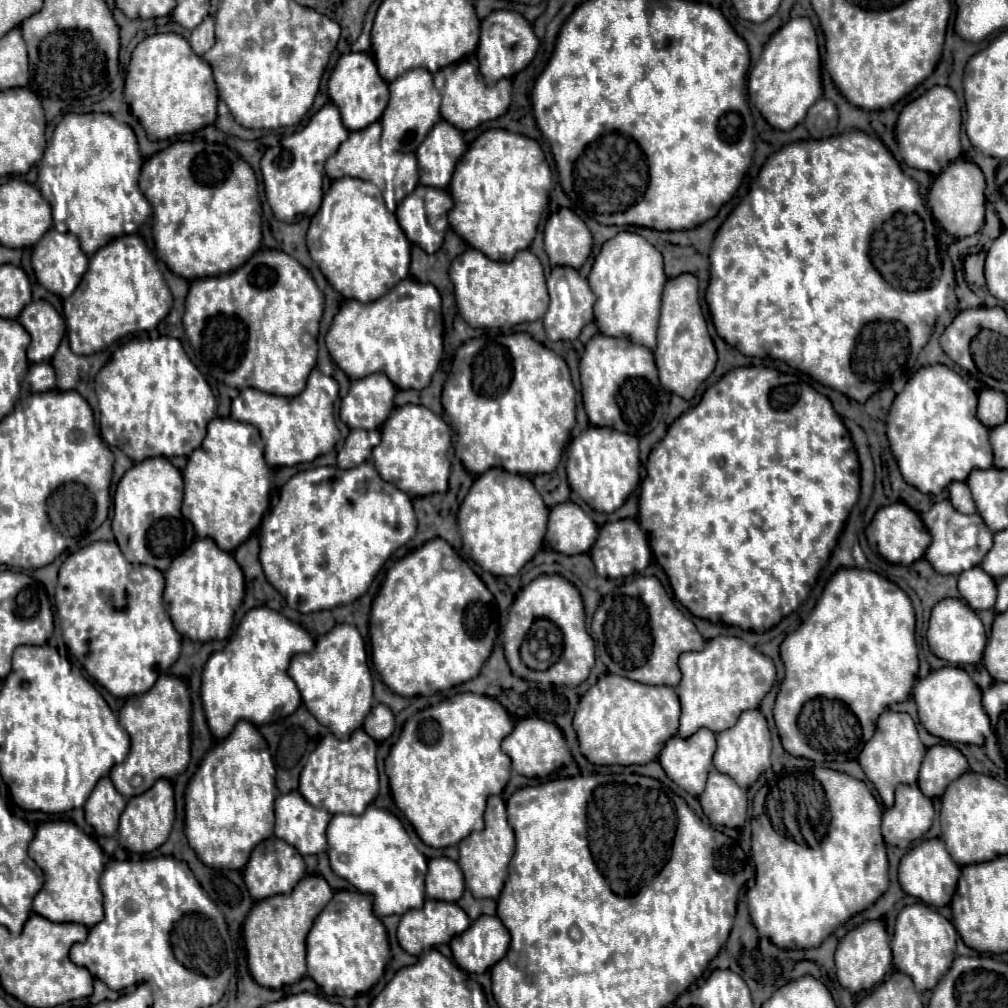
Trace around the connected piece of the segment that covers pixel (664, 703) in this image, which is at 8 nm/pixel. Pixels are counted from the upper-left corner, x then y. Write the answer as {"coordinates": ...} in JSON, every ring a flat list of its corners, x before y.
{"coordinates":[[605,674,581,696,573,728,581,744,581,754,593,764,647,764,657,760,663,744,677,734,679,712,675,688,641,684,617,674]]}

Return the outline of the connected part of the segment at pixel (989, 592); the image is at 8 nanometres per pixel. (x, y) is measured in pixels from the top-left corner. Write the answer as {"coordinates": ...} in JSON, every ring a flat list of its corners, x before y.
{"coordinates":[[981,566,959,574,959,592,973,610,991,610,995,606,995,580]]}

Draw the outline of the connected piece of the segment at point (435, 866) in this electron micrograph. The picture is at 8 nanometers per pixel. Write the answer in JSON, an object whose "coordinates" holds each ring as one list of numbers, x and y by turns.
{"coordinates":[[445,856,429,860,429,872,425,878,427,898,435,898,443,902,457,902,463,890,465,890,463,872,459,870,457,862]]}

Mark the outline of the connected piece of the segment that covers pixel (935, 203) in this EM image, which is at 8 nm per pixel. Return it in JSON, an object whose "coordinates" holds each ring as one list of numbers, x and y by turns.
{"coordinates":[[959,158,943,170,943,174,935,176,933,186,927,194,927,204,935,216,935,220,955,238,965,238,975,234,985,218,985,178,981,168,965,158]]}

